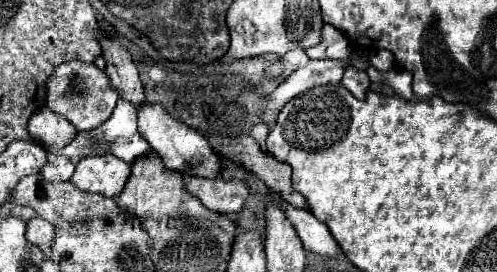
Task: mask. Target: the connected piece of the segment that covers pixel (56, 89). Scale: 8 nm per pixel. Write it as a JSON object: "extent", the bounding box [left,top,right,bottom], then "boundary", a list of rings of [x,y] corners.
{"extent":[46,60,118,130],"boundary":[[[80,60],[62,62],[56,68],[56,72],[48,78],[46,88],[48,88],[48,106],[66,120],[70,120],[76,126],[76,130],[98,128],[102,122],[106,122],[106,118],[110,118],[118,100],[118,92],[110,86],[110,78],[106,78],[104,70]]]}

